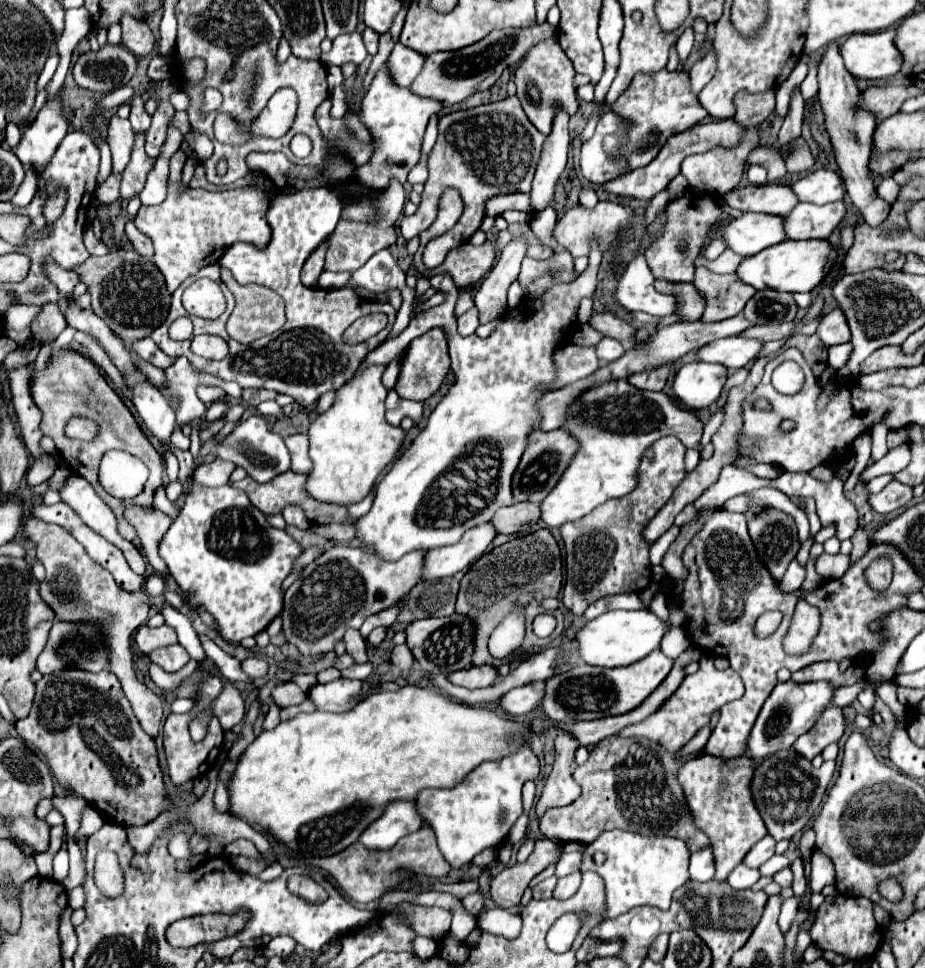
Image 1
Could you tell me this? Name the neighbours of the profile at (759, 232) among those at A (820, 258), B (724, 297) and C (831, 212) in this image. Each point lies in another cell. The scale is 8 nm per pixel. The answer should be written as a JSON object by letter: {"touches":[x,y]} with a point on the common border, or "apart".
{"A":{"touches":[766,248]},"B":"apart","C":{"touches":[783,228]}}

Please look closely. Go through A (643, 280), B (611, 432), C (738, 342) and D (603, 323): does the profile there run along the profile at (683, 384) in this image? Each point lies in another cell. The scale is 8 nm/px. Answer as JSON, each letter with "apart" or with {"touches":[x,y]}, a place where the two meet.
{"A":"apart","B":{"touches":[682,404]},"C":{"touches":[716,362]},"D":"apart"}

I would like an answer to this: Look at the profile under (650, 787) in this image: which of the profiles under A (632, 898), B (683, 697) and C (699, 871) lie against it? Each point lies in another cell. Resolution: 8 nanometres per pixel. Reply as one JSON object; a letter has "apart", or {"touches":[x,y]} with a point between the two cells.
{"A":{"touches":[643,834]},"B":{"touches":[652,741]},"C":{"touches":[700,848]}}

